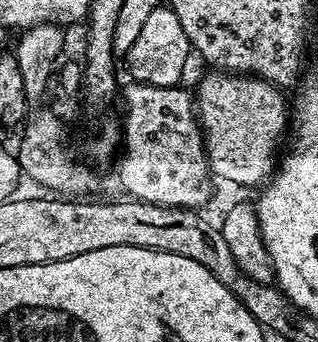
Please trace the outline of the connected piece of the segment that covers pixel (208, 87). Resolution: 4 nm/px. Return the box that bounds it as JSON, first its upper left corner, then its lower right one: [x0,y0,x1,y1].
[194,70,290,188]

